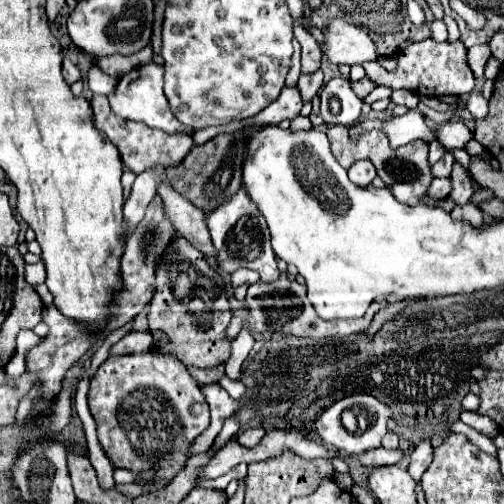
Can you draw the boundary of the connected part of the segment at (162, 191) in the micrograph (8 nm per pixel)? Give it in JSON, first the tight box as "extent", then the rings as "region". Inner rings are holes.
{"extent":[158,182,216,258],"region":[[[166,182],[158,184],[158,196],[162,198],[166,218],[172,222],[176,232],[204,256],[214,258],[216,250],[212,246],[212,240],[208,238],[206,216],[200,214],[200,210],[196,210],[196,206],[192,206],[186,198],[180,198],[180,194]]]}

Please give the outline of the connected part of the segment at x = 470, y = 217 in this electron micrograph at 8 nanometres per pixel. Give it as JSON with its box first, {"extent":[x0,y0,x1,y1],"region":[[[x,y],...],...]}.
{"extent":[450,202,484,226],"region":[[[468,202],[468,204],[464,204],[464,206],[456,206],[456,208],[450,212],[450,216],[452,216],[454,220],[468,222],[468,224],[472,224],[472,226],[480,226],[480,224],[484,222],[482,210],[480,210],[476,204],[472,204],[472,202]]]}

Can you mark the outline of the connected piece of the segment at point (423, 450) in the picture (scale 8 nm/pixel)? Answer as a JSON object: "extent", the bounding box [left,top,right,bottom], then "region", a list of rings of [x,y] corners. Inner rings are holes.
{"extent":[408,440,432,482],"region":[[[422,440],[410,454],[410,464],[408,464],[410,476],[416,482],[420,482],[420,478],[426,472],[430,462],[432,462],[432,444],[430,444],[430,440]]]}

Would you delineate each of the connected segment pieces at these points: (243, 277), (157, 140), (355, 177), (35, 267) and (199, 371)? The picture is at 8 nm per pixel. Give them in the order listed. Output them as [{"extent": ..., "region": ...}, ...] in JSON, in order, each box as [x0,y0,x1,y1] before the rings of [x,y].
[{"extent":[232,270,260,288],"region":[[[238,270],[238,272],[232,274],[232,288],[238,288],[242,284],[254,284],[258,280],[260,280],[258,272],[254,272],[254,270]]]},{"extent":[92,96,192,174],"region":[[[94,96],[92,98],[92,108],[94,108],[96,128],[100,132],[104,132],[110,138],[110,142],[114,142],[118,146],[126,168],[132,170],[134,174],[140,174],[140,172],[156,168],[156,166],[174,168],[192,150],[192,136],[186,136],[186,134],[164,134],[162,130],[152,130],[148,126],[140,126],[140,122],[128,122],[128,120],[124,120],[120,116],[112,114],[106,96]]]},{"extent":[348,160,376,186],"region":[[[364,160],[364,162],[354,162],[348,170],[348,176],[354,184],[358,186],[370,186],[372,180],[376,178],[376,168],[372,166],[372,162]]]},{"extent":[26,262,46,286],"region":[[[36,262],[36,264],[26,266],[26,278],[28,278],[28,282],[32,286],[42,284],[46,280],[46,268],[44,268],[44,264],[42,262]]]},{"extent":[188,364,224,384],"region":[[[218,364],[214,368],[198,368],[198,366],[188,366],[190,376],[198,382],[198,384],[212,384],[218,382],[220,376],[224,374],[224,364]]]}]

